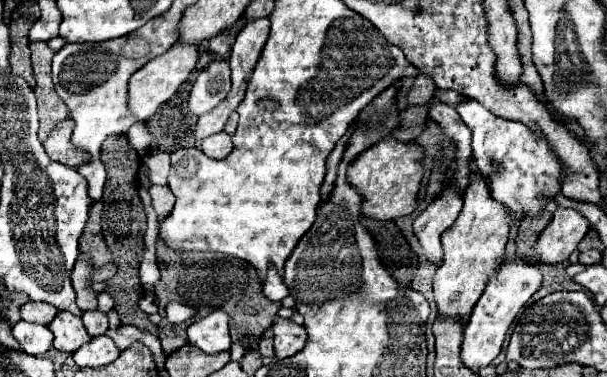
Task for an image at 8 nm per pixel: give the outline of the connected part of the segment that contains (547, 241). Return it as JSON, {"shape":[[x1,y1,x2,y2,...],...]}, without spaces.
{"shape":[[557,207,551,223,537,241,539,263,563,263,587,235,589,225,577,209]]}

